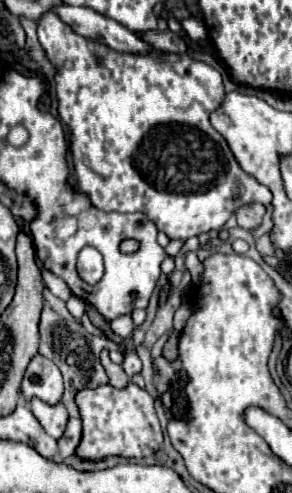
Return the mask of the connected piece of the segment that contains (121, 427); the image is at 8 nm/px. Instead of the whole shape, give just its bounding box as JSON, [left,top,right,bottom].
[76,384,164,460]

